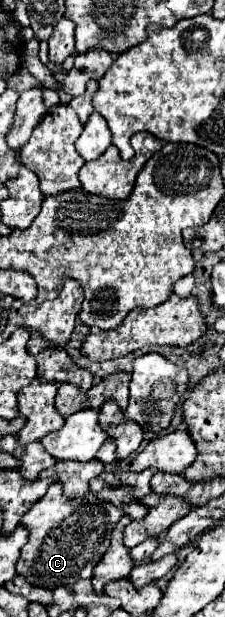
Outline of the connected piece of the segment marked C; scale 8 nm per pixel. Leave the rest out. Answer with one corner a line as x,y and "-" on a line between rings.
54,482
48,492
22,516
24,528
30,536
22,546
16,574
30,580
30,584
46,590
70,586
78,580
90,578
94,566
110,546
114,524
122,518
122,510
112,504
96,504
92,494
78,500
68,500
62,494
62,484

